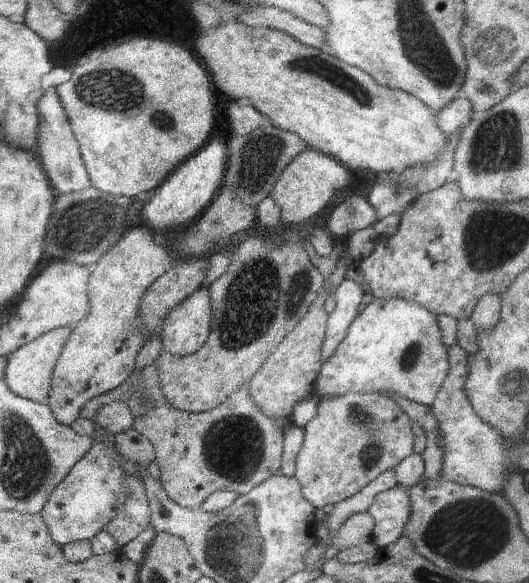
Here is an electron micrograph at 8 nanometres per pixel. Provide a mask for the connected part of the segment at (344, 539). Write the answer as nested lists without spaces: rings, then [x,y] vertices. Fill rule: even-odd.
[[[366,512],[352,514],[338,530],[331,541],[334,547],[340,547],[340,551],[348,547],[356,547],[360,543],[373,540],[373,517]]]

